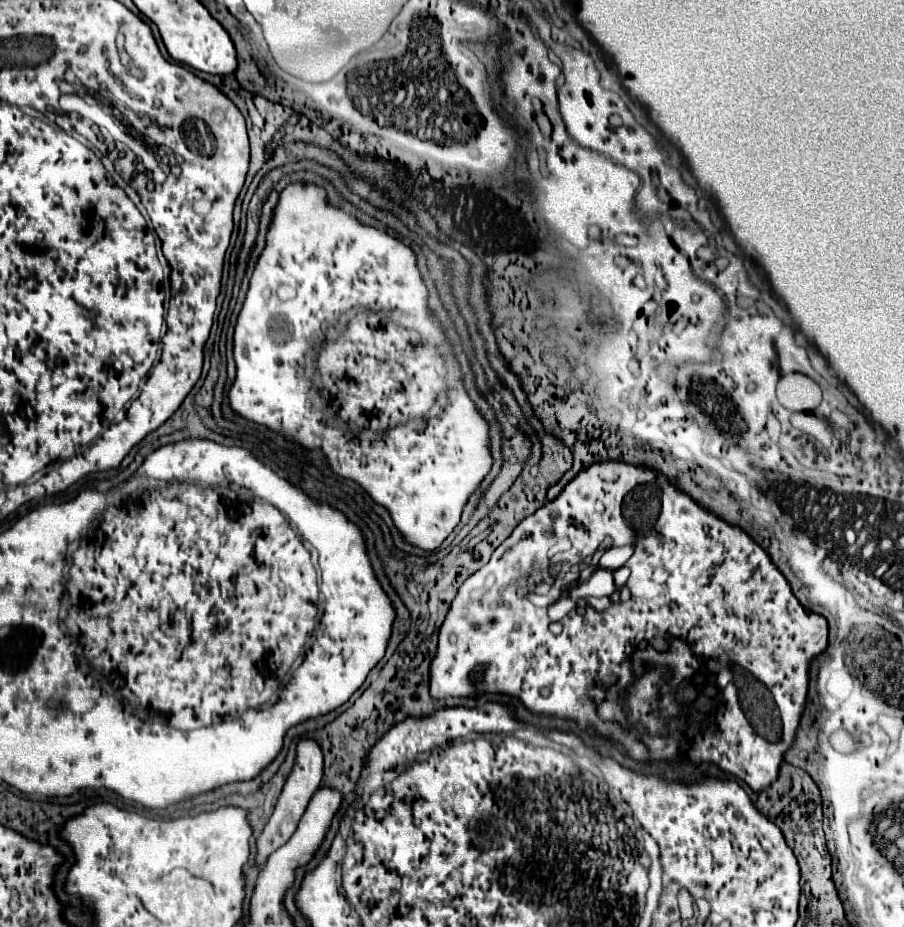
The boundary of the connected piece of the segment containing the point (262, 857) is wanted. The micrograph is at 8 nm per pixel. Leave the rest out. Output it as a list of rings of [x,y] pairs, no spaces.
[[[301,741],[299,747],[297,747],[297,759],[295,759],[295,767],[293,767],[293,773],[289,775],[285,787],[283,787],[283,793],[275,805],[275,811],[271,815],[271,819],[267,821],[263,833],[257,837],[257,857],[255,857],[255,863],[257,865],[263,865],[269,855],[279,849],[279,845],[287,843],[291,833],[295,833],[311,797],[315,795],[315,791],[319,789],[319,783],[321,783],[321,775],[323,775],[323,755],[321,755],[321,749],[315,741]]]

